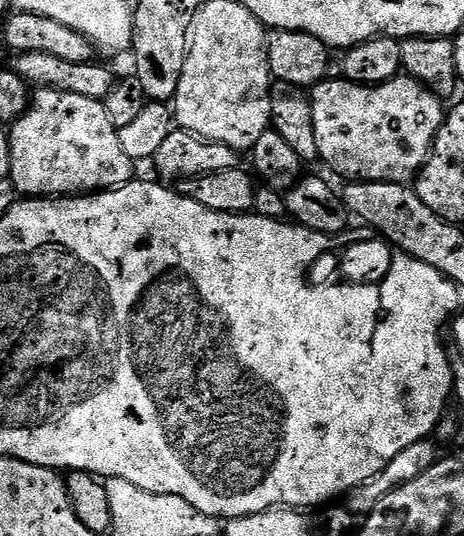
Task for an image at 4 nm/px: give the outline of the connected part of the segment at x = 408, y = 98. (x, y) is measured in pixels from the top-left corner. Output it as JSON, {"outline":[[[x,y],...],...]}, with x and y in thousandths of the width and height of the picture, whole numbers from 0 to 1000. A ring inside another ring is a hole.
{"outline":[[[877,138],[853,142],[830,157],[756,157],[739,146],[700,146],[668,168],[677,250],[685,257],[685,293],[700,299],[733,328],[763,336],[838,336],[845,343],[879,343],[905,326],[905,313],[922,300],[931,267],[957,231],[961,194],[916,157],[903,157]]]}

